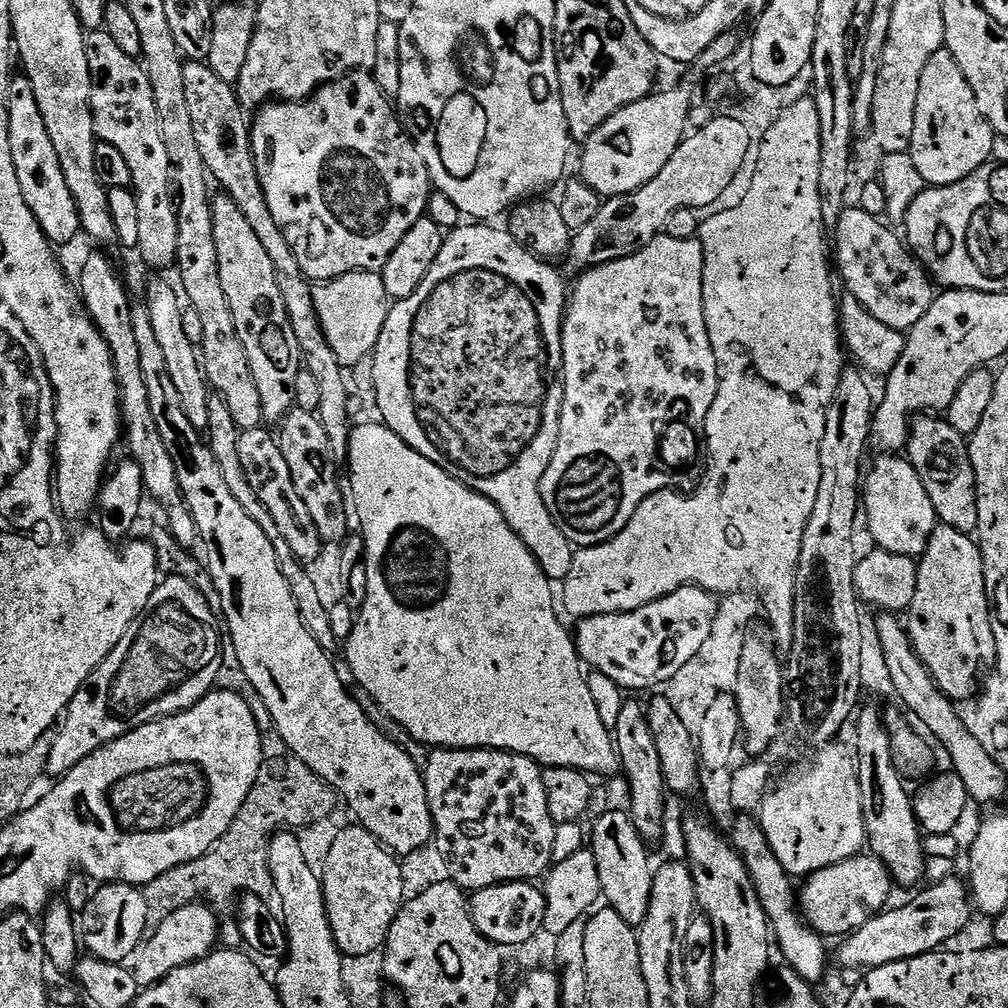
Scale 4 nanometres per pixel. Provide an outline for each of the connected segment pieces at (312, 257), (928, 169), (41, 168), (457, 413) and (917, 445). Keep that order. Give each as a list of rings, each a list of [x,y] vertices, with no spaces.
[[[371,71],[350,72],[348,75],[332,80],[328,84],[322,84],[317,88],[313,96],[299,102],[269,102],[255,113],[252,126],[252,152],[256,155],[256,165],[259,168],[262,190],[266,194],[266,200],[270,206],[270,212],[274,214],[274,220],[278,222],[280,229],[286,234],[286,238],[294,246],[294,250],[300,255],[300,265],[305,276],[313,282],[327,282],[351,272],[377,272],[379,273],[387,264],[387,260],[395,252],[395,248],[402,242],[407,232],[416,222],[426,216],[428,202],[434,195],[432,179],[426,170],[426,162],[422,162],[422,154],[418,154],[418,146],[409,136],[404,127],[393,101],[380,89],[378,81],[372,77]]]
[[[940,48],[938,54],[934,54],[930,62],[926,62],[926,70],[922,70],[922,82],[918,82],[918,106],[914,106],[914,134],[910,153],[925,185],[953,184],[974,174],[974,170],[993,159],[992,140],[994,141],[993,130],[984,123],[966,76],[962,74],[962,70],[958,70],[954,56],[947,48]]]
[[[20,74],[13,79],[10,102],[11,146],[18,178],[22,182],[22,194],[49,241],[56,246],[68,244],[76,235],[81,235],[80,211],[74,202],[74,194],[70,194],[58,150],[54,148],[50,130],[46,130],[42,110],[38,108],[38,98],[27,75]]]
[[[468,222],[459,228],[451,229],[445,235],[444,245],[438,253],[438,258],[434,259],[425,280],[409,297],[397,299],[389,307],[384,329],[370,360],[372,380],[376,383],[376,404],[384,415],[381,416],[383,423],[387,424],[390,430],[394,430],[398,438],[406,441],[418,454],[430,458],[430,462],[445,468],[466,487],[494,501],[498,510],[502,510],[508,525],[526,542],[526,546],[539,561],[549,580],[563,582],[570,574],[570,566],[574,562],[576,552],[568,533],[554,519],[553,511],[546,506],[540,493],[540,483],[558,446],[560,415],[564,401],[564,318],[570,292],[567,287],[564,289],[564,280],[552,262],[529,252],[503,227],[492,227],[496,226],[488,222]]]
[[[932,414],[915,415],[909,423],[906,458],[924,484],[937,521],[973,535],[978,524],[977,486],[965,435],[958,433],[947,419]]]

